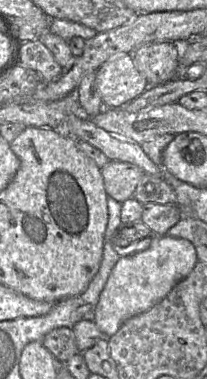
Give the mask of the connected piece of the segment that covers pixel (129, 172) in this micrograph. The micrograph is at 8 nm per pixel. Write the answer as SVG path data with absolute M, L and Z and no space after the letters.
M109 161L101 173L107 195L119 203L133 197L136 186L145 174L137 165L120 161Z

